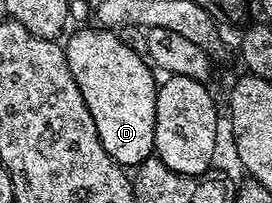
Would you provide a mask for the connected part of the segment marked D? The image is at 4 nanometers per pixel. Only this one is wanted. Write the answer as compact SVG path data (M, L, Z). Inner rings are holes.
M91 28L78 30L64 45L70 75L74 75L74 83L78 83L90 115L94 115L102 147L120 165L138 167L154 153L157 78L152 78L149 62L126 47L115 32Z

